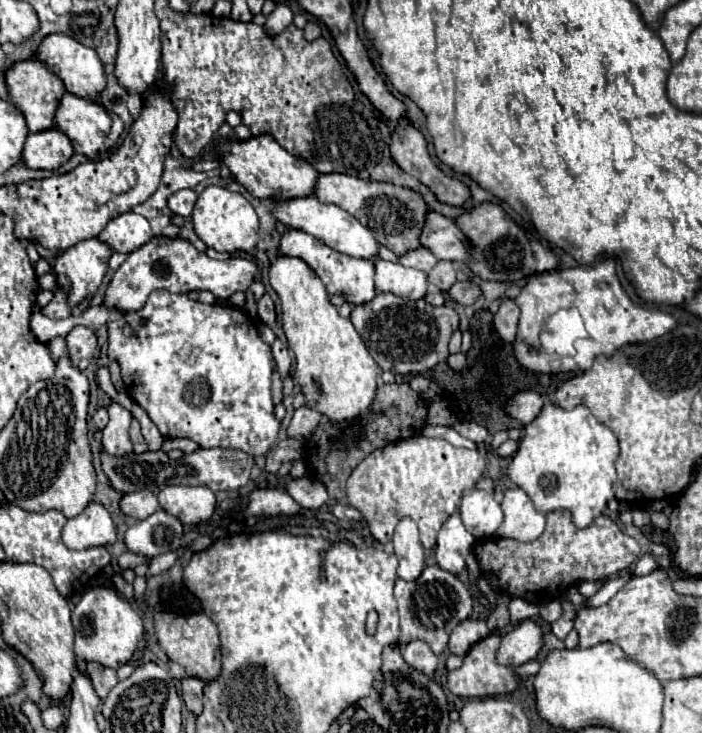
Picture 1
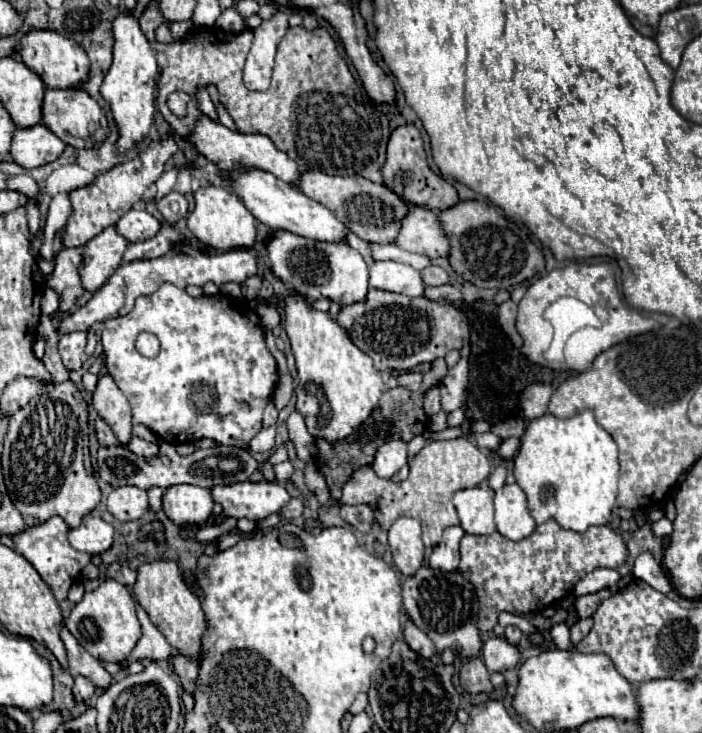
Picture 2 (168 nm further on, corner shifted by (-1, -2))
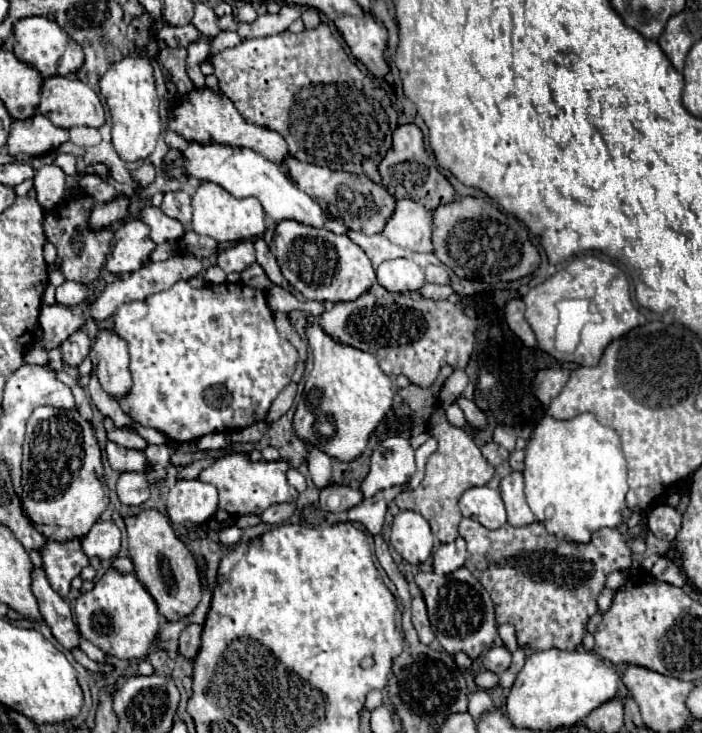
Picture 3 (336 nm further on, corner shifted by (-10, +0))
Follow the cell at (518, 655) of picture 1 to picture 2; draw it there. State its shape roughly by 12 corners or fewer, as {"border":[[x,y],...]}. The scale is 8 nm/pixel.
{"border":[[504,637],[484,643],[484,663],[490,671],[514,669],[520,649]]}

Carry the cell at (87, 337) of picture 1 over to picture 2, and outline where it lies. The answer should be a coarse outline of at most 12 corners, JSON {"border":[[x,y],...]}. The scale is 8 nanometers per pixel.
{"border":[[84,331],[60,335],[64,365],[70,371],[82,369],[86,355]]}

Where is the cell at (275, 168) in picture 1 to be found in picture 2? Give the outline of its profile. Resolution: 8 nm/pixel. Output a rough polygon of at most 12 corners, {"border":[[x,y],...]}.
{"border":[[198,119],[190,141],[222,171],[260,169],[296,185],[298,165],[266,135]]}

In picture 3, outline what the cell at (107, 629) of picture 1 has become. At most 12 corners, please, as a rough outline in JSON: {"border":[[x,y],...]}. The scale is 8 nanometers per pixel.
{"border":[[109,569],[75,623],[117,659],[143,659],[161,613],[135,573]]}

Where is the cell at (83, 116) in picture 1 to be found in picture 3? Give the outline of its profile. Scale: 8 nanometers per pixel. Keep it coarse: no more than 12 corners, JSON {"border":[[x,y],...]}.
{"border":[[47,77],[39,113],[57,127],[101,127],[105,111],[77,77]]}

